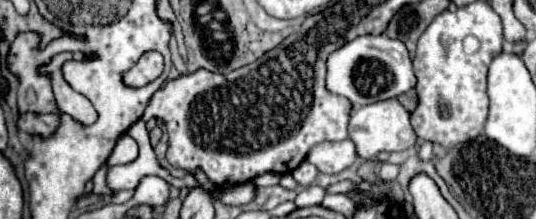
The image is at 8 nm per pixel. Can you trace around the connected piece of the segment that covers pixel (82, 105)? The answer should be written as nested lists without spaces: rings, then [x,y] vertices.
[[[63,52],[57,54],[49,66],[43,66],[41,72],[51,76],[53,82],[53,92],[55,92],[55,100],[61,112],[71,114],[75,120],[79,120],[81,124],[93,124],[97,120],[97,112],[93,108],[93,104],[79,92],[75,92],[63,78],[61,74],[61,66],[67,60],[83,60],[85,54],[83,52]]]

